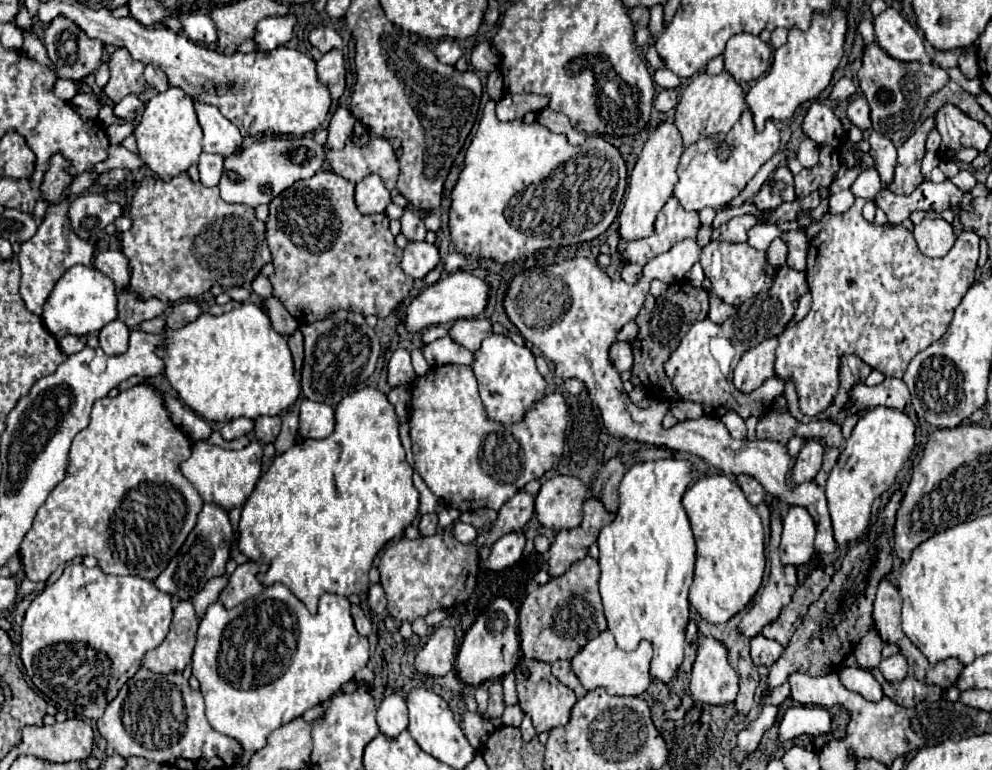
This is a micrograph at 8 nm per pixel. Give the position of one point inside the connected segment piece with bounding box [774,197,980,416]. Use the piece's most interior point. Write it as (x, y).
(874, 295)

